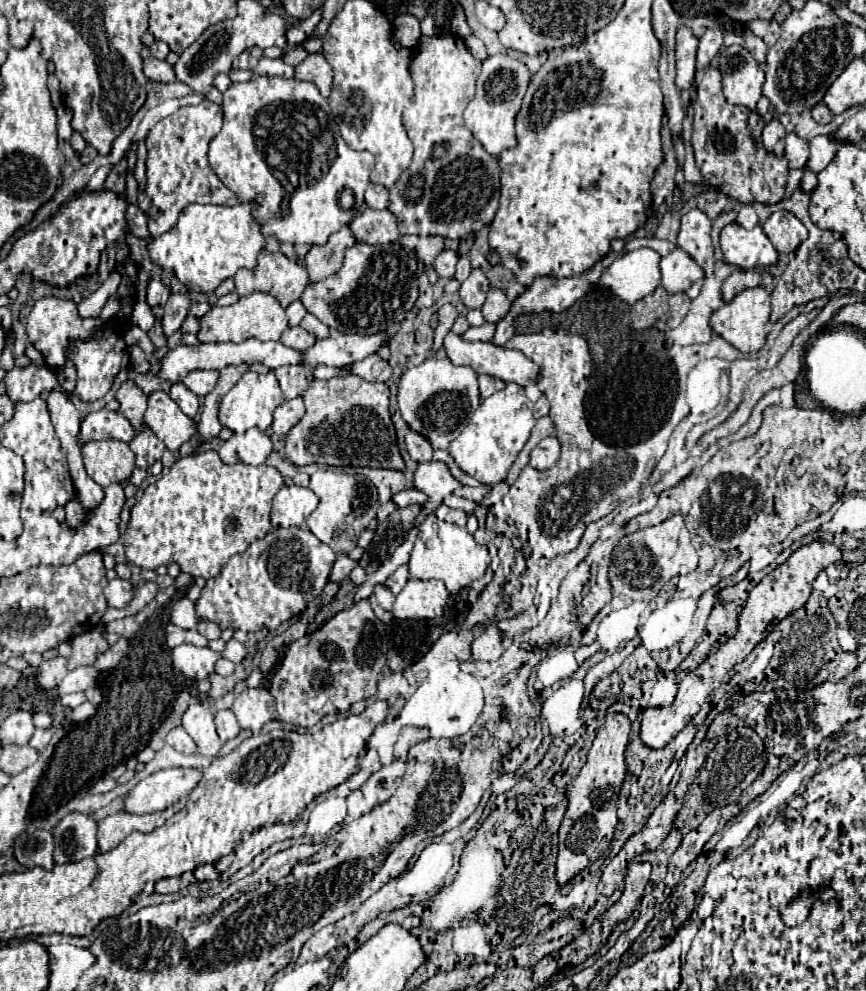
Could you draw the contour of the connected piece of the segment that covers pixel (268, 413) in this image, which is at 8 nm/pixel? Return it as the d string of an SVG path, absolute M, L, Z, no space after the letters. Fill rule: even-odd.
M247 371L233 389L227 391L227 395L221 399L219 405L219 421L223 427L229 427L233 433L245 433L249 427L259 427L261 431L267 431L273 425L273 411L285 403L283 391L279 387L279 381L273 371L259 375Z

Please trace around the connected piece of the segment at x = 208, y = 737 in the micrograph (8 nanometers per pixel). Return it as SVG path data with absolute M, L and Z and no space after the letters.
M191 703L183 715L183 729L193 737L197 743L199 753L215 757L221 749L221 739L215 733L213 713L203 703Z

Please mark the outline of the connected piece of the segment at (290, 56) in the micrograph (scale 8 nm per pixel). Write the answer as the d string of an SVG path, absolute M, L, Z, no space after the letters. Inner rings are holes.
M295 47L295 49L291 49L291 51L289 51L289 53L283 57L283 61L295 67L295 65L303 63L303 61L307 59L307 55L309 55L309 53L307 53L303 47Z

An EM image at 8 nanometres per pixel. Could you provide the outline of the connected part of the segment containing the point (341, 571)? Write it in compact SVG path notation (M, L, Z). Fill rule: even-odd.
M339 555L337 561L333 563L331 573L329 573L329 581L333 581L333 583L343 581L345 577L349 577L349 573L351 573L351 569L353 569L355 565L357 565L357 563L351 561L347 555Z

